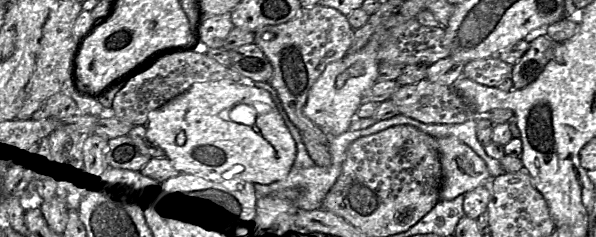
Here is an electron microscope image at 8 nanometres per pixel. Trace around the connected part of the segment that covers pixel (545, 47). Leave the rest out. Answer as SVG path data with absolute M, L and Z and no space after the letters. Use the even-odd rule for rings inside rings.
M537 32L529 38L529 44L528 50L512 66L511 78L516 90L527 87L538 78L546 64L553 58L559 43L544 32Z

